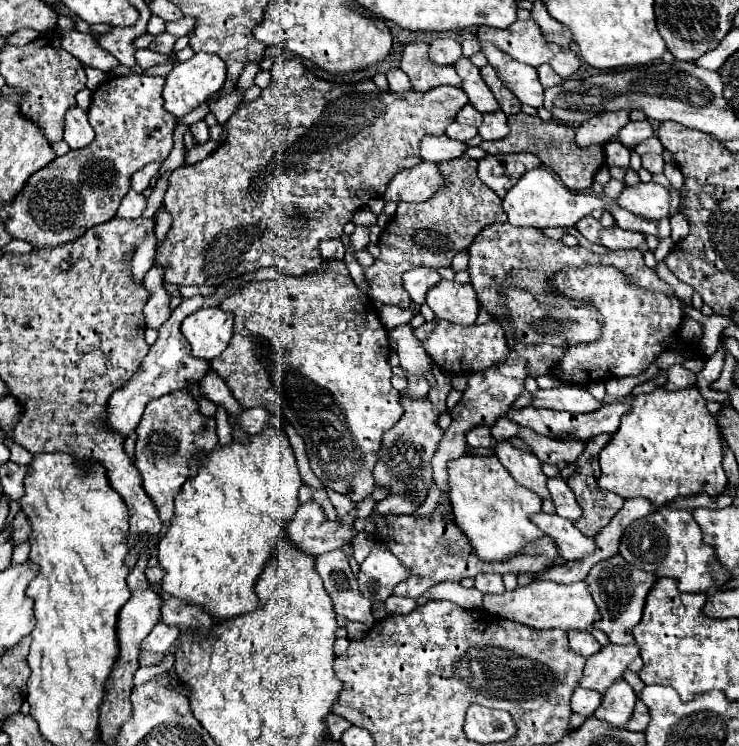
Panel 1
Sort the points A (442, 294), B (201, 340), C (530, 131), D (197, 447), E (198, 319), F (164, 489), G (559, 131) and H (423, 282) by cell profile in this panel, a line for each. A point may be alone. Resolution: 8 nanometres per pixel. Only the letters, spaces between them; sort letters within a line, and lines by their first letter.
A
B E
C G
D F
H

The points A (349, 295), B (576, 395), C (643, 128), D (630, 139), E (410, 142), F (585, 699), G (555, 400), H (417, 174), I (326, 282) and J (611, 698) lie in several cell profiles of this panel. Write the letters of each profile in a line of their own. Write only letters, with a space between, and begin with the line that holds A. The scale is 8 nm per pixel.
A I
B G
C D
E
F
H
J

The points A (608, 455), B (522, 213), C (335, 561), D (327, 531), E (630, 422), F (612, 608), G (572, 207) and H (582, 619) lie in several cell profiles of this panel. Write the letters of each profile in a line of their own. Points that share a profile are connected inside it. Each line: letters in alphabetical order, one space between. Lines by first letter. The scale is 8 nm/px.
A E
B G
C
D
F
H

